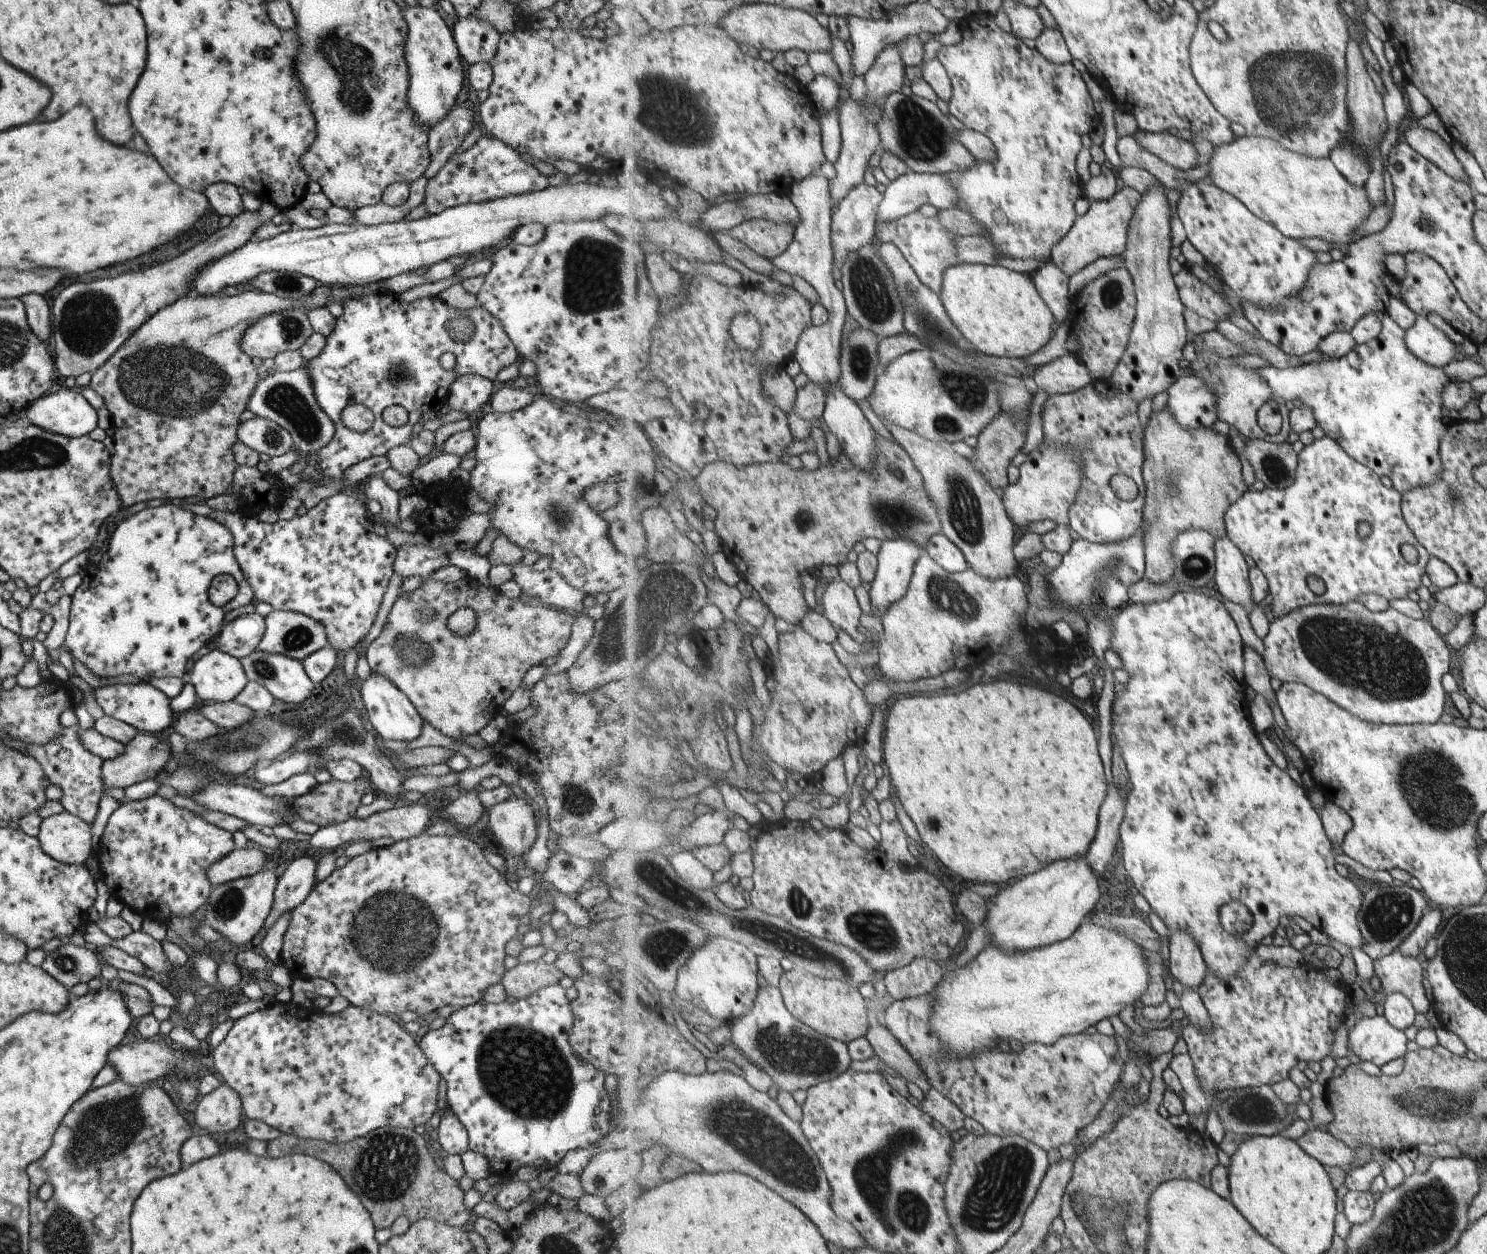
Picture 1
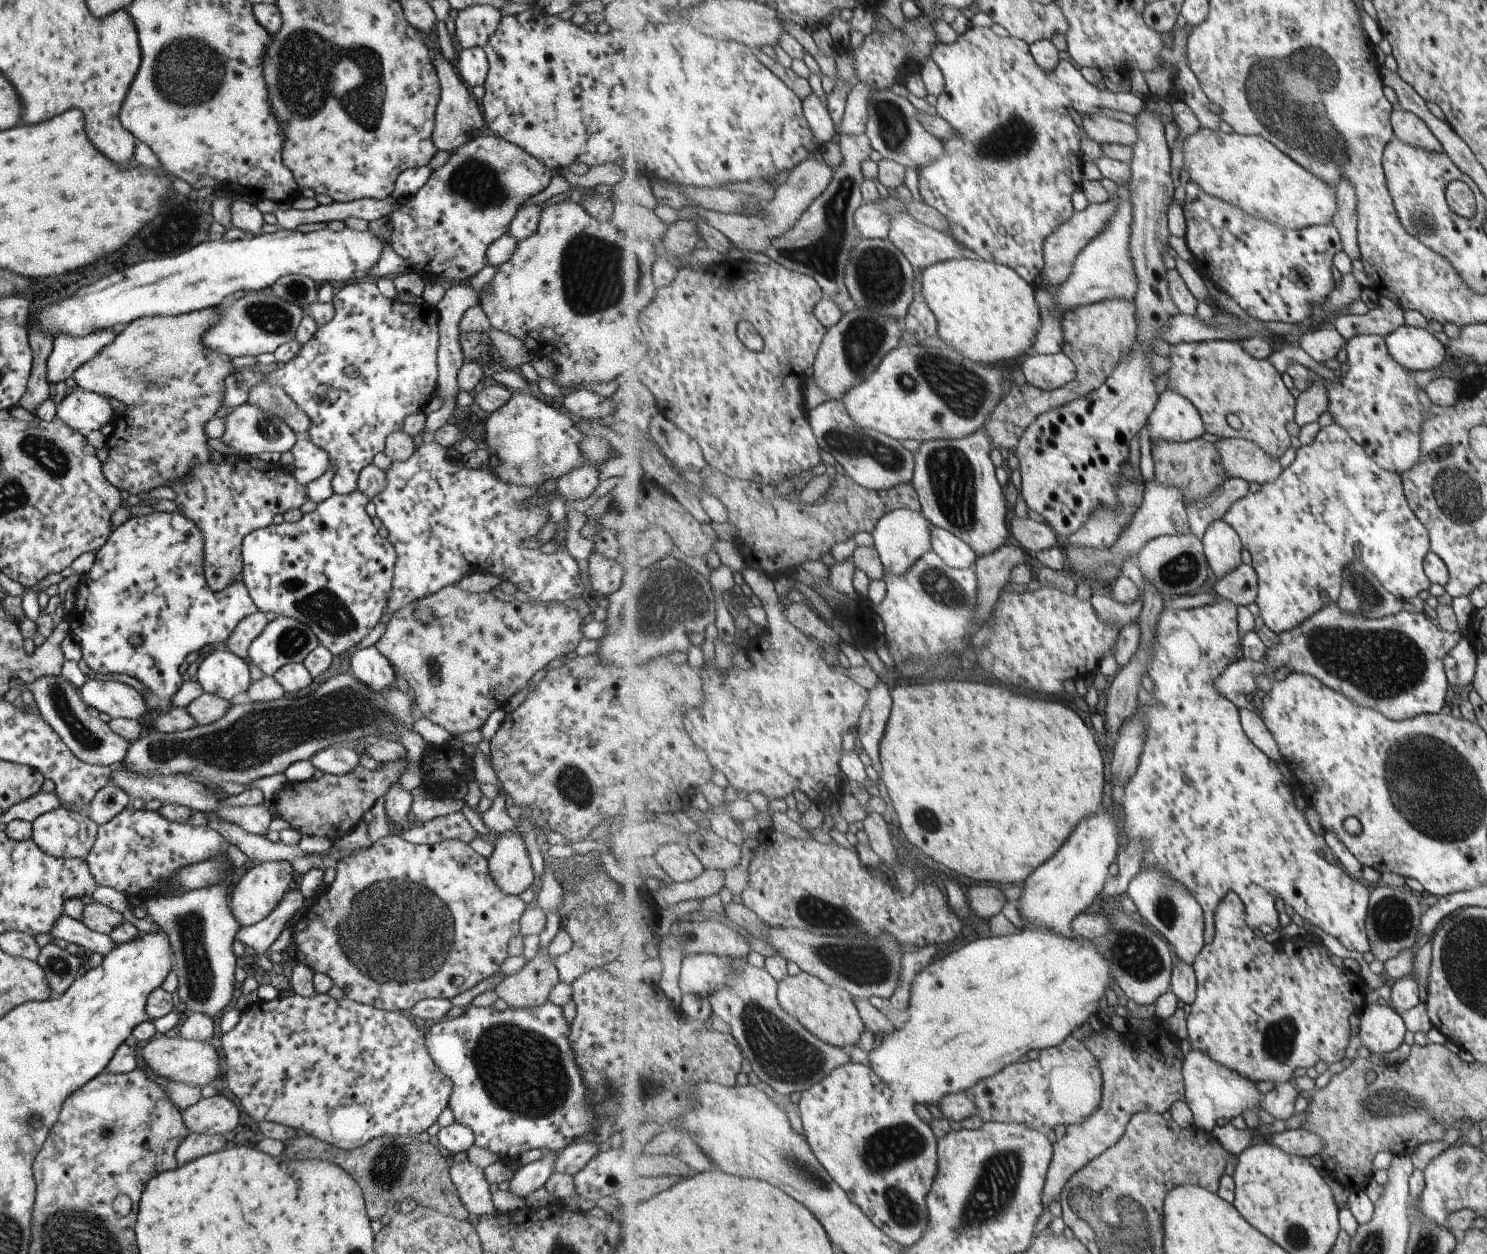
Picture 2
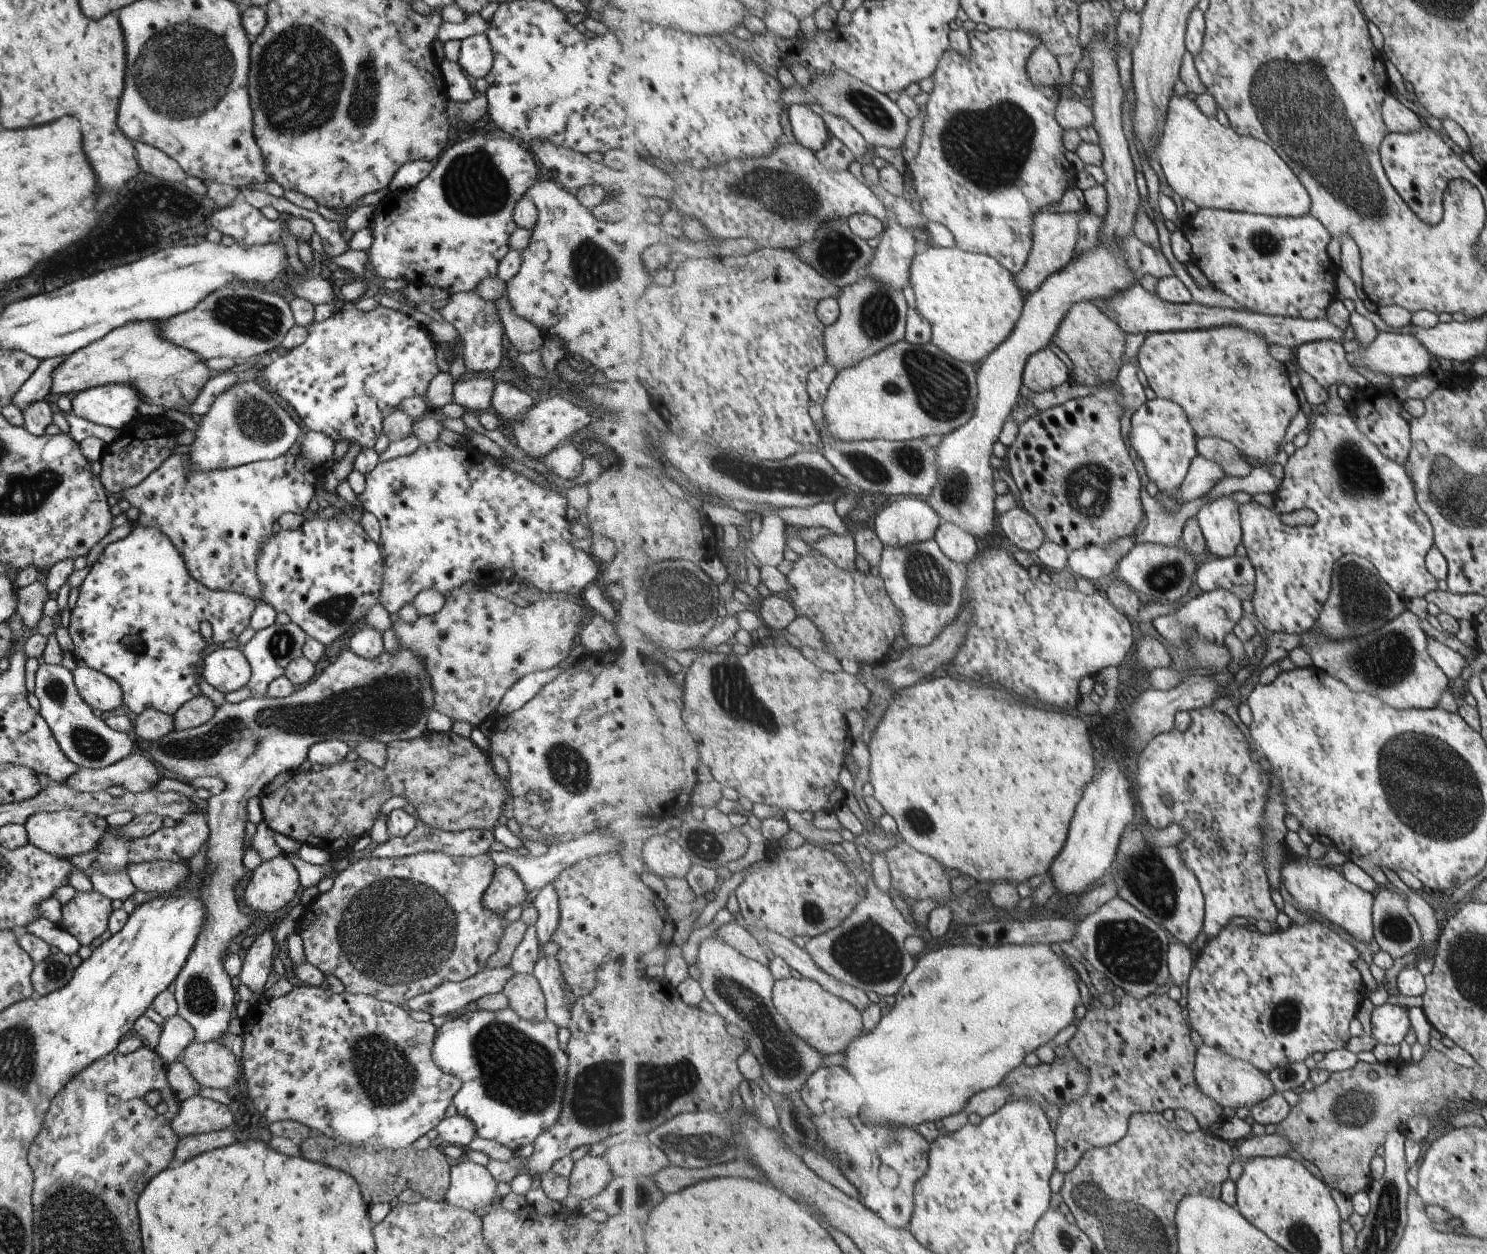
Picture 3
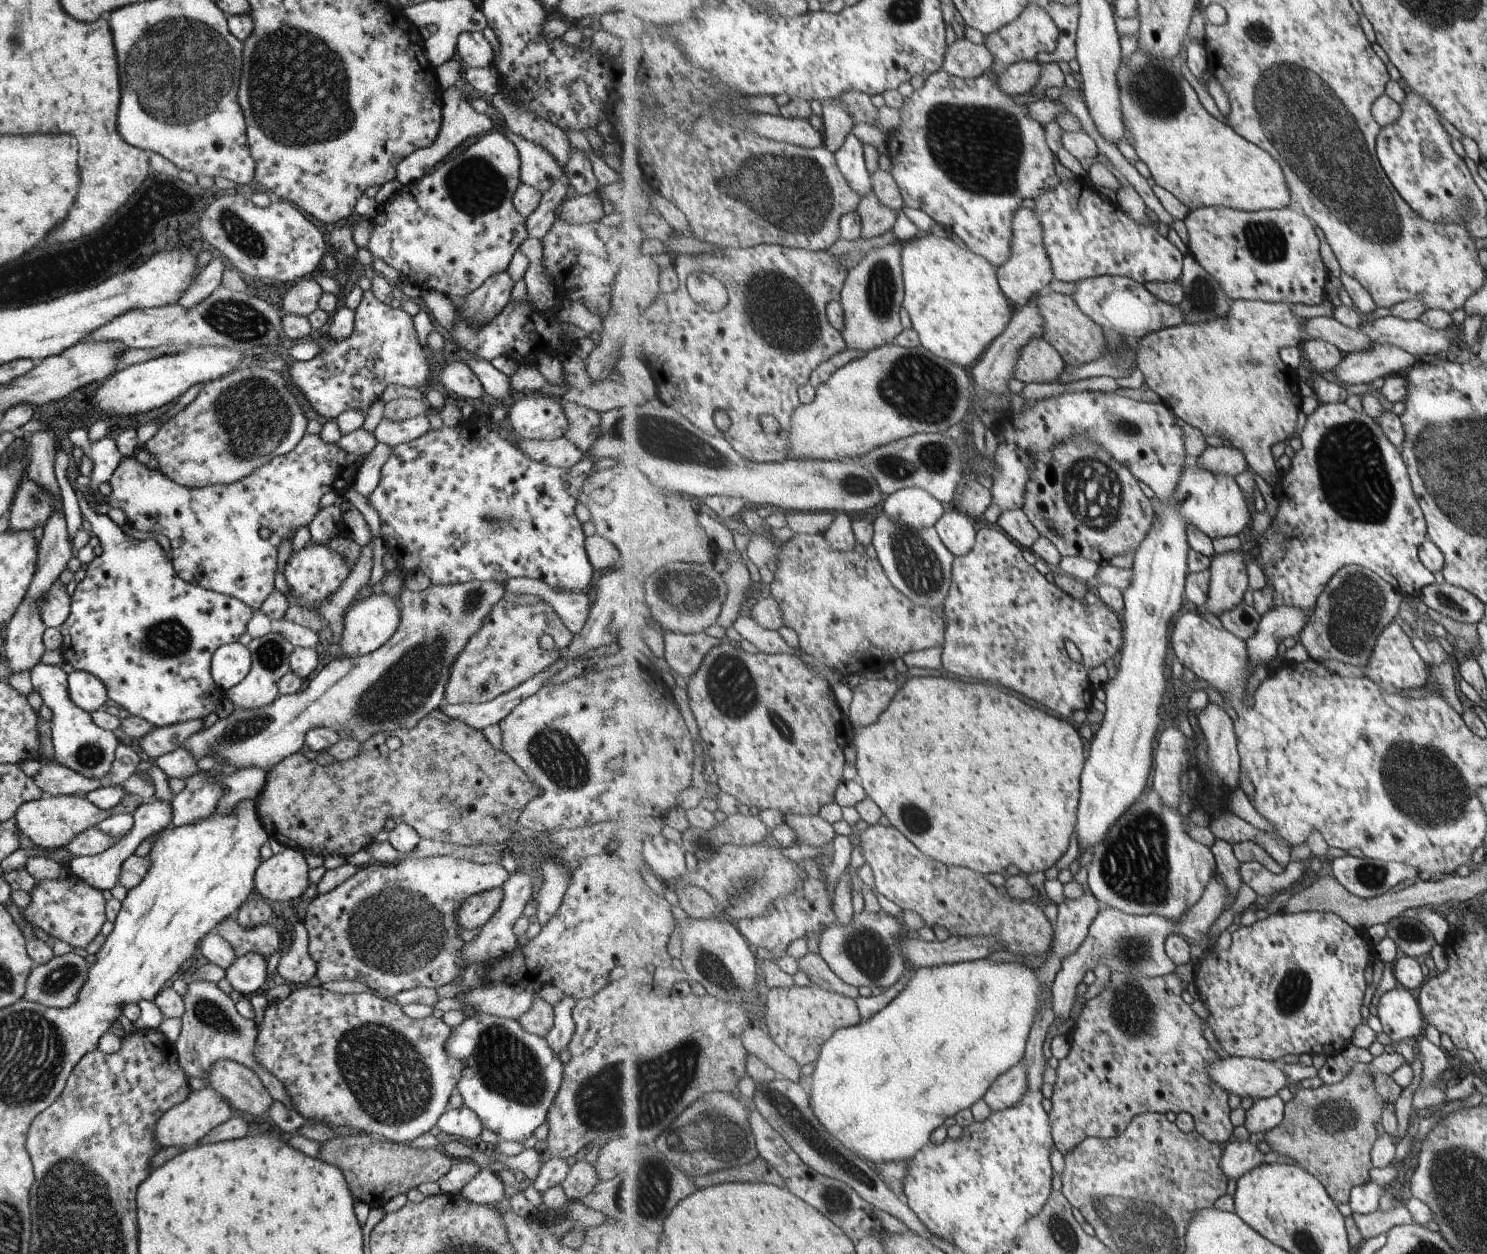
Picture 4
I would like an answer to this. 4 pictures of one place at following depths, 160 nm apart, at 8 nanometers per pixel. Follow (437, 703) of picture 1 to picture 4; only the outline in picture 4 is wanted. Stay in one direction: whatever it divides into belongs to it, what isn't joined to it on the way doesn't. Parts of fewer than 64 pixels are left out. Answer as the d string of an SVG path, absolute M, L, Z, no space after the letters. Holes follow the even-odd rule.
M501 597L484 616L480 629L477 629L476 633L465 641L464 647L453 659L444 688L443 703L447 705L477 704L493 700L498 694L515 688L524 680L549 666L558 657L558 652L569 644L571 637L572 632L563 626L558 614L555 614L551 606L543 601L521 606L521 604L509 603ZM545 634L553 639L555 650L544 650L538 645L537 641Z

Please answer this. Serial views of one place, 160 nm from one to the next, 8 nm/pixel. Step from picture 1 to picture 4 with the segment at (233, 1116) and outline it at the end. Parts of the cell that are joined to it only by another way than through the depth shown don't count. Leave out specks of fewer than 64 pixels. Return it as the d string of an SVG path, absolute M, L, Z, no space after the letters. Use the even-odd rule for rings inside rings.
M209 1086L191 1091L183 1102L166 1110L155 1123L154 1139L159 1146L189 1147L205 1136L212 1128L231 1117L227 1103Z

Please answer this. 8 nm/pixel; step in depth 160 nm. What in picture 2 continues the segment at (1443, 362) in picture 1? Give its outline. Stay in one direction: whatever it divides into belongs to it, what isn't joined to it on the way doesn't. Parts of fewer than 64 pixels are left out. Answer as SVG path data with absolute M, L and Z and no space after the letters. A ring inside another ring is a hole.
M1408 325L1385 336L1385 344L1393 360L1410 371L1439 369L1448 356L1447 347L1430 330Z

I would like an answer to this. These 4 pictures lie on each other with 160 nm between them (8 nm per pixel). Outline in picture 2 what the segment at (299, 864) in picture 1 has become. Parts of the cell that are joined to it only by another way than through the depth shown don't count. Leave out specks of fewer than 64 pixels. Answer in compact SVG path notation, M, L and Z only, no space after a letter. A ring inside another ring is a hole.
M299 889L287 890L265 918L252 926L241 927L234 935L234 942L237 940L253 951L266 952L303 902L304 898Z

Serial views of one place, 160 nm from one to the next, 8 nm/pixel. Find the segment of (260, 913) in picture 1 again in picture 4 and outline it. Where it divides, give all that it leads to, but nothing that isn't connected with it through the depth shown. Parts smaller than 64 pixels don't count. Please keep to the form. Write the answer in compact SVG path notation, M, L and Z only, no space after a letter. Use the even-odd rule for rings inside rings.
M285 848L257 865L253 875L253 895L271 902L295 900L309 884L307 870L302 852Z

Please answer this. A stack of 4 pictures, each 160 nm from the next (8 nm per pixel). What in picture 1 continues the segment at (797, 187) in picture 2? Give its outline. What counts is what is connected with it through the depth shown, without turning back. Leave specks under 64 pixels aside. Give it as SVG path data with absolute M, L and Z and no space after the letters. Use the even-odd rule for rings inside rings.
M749 218L729 231L731 237L744 243L765 258L774 259L785 252L794 239L795 227L769 219Z

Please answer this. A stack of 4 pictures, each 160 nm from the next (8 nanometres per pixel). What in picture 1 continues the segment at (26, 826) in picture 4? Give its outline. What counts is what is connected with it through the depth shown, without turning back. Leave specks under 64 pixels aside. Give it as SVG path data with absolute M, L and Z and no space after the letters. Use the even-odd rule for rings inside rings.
M63 810L45 817L36 836L41 850L60 863L83 865L93 851L89 825Z

